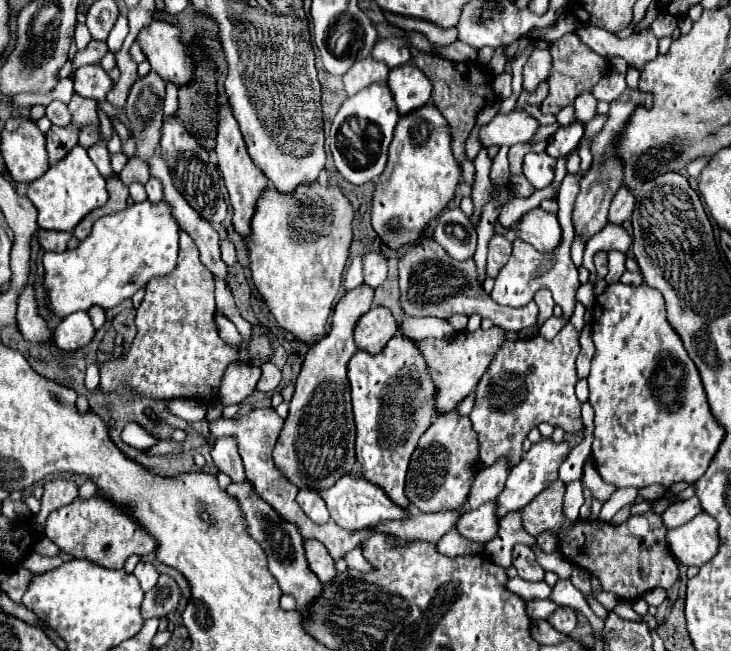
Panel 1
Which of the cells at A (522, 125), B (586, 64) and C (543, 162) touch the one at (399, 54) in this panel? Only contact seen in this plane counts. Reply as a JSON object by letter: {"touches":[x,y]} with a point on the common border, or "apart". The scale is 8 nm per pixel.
{"A":"apart","B":"apart","C":"apart"}

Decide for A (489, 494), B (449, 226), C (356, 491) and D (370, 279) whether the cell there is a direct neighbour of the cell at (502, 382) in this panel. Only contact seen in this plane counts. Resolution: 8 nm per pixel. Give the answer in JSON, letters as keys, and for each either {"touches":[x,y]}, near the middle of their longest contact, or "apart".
{"A":{"touches":[496,462]},"B":"apart","C":"apart","D":"apart"}

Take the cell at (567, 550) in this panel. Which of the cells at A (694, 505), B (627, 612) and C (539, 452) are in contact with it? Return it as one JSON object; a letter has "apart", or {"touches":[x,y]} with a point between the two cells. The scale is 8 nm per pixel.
{"A":{"touches":[663,522]},"B":{"touches":[626,601]},"C":{"touches":[539,493]}}

